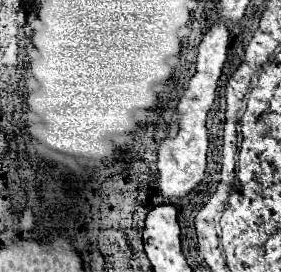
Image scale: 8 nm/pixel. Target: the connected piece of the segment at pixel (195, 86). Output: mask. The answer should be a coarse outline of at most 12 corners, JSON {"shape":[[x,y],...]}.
{"shape":[[214,24],[158,148],[158,192],[190,194],[206,172],[206,114],[228,50]]}

